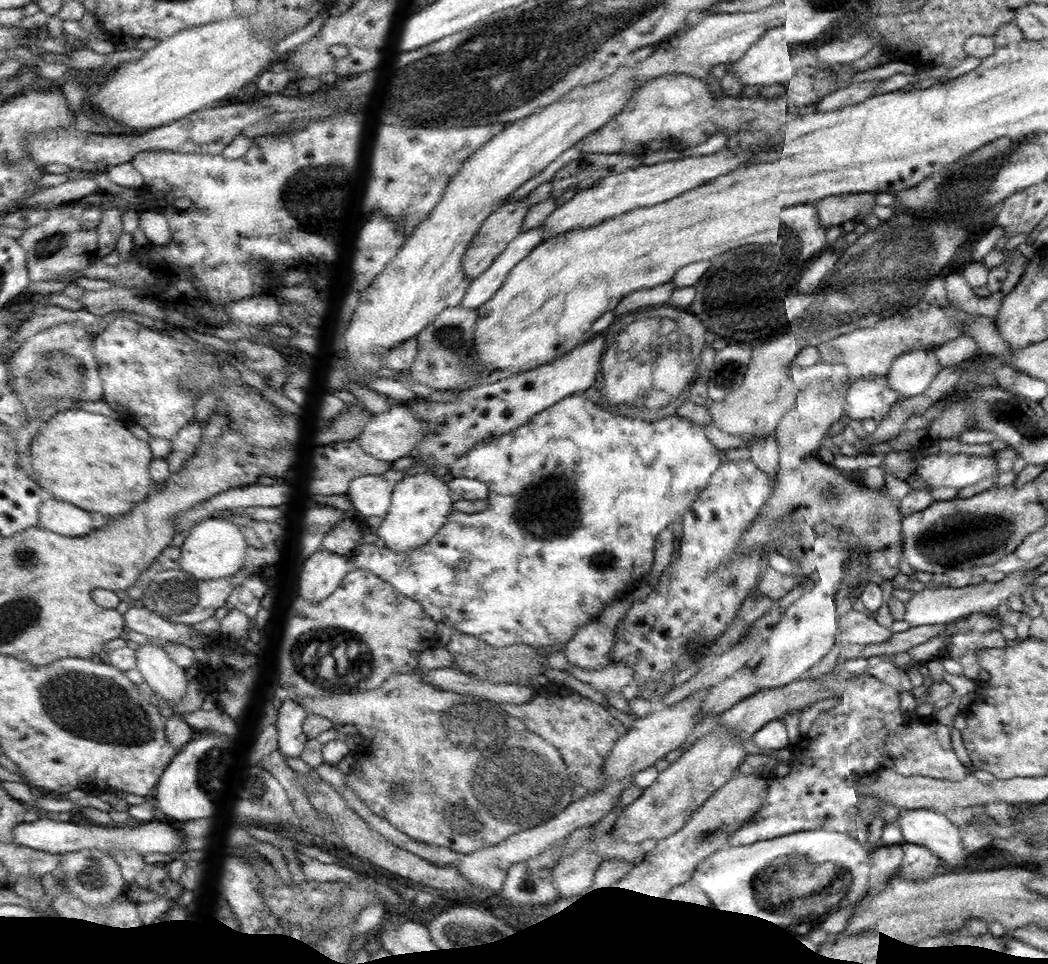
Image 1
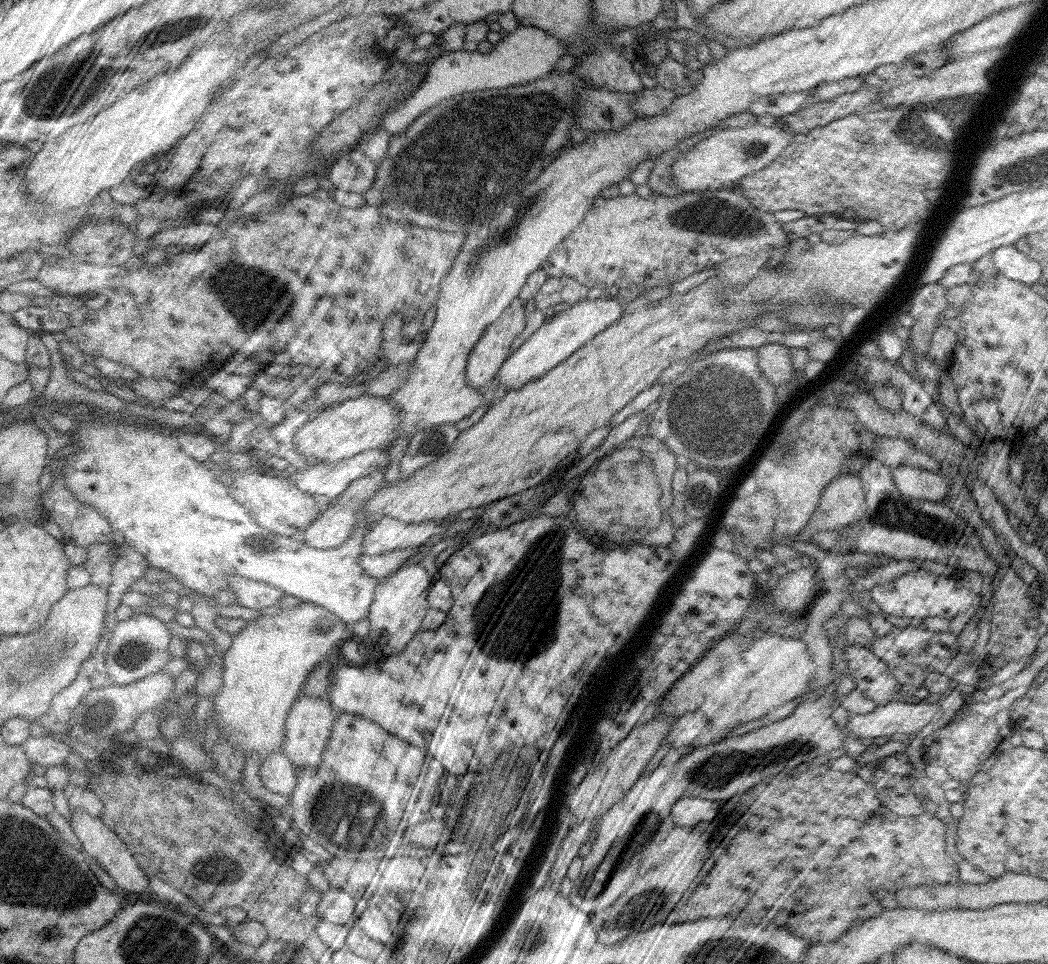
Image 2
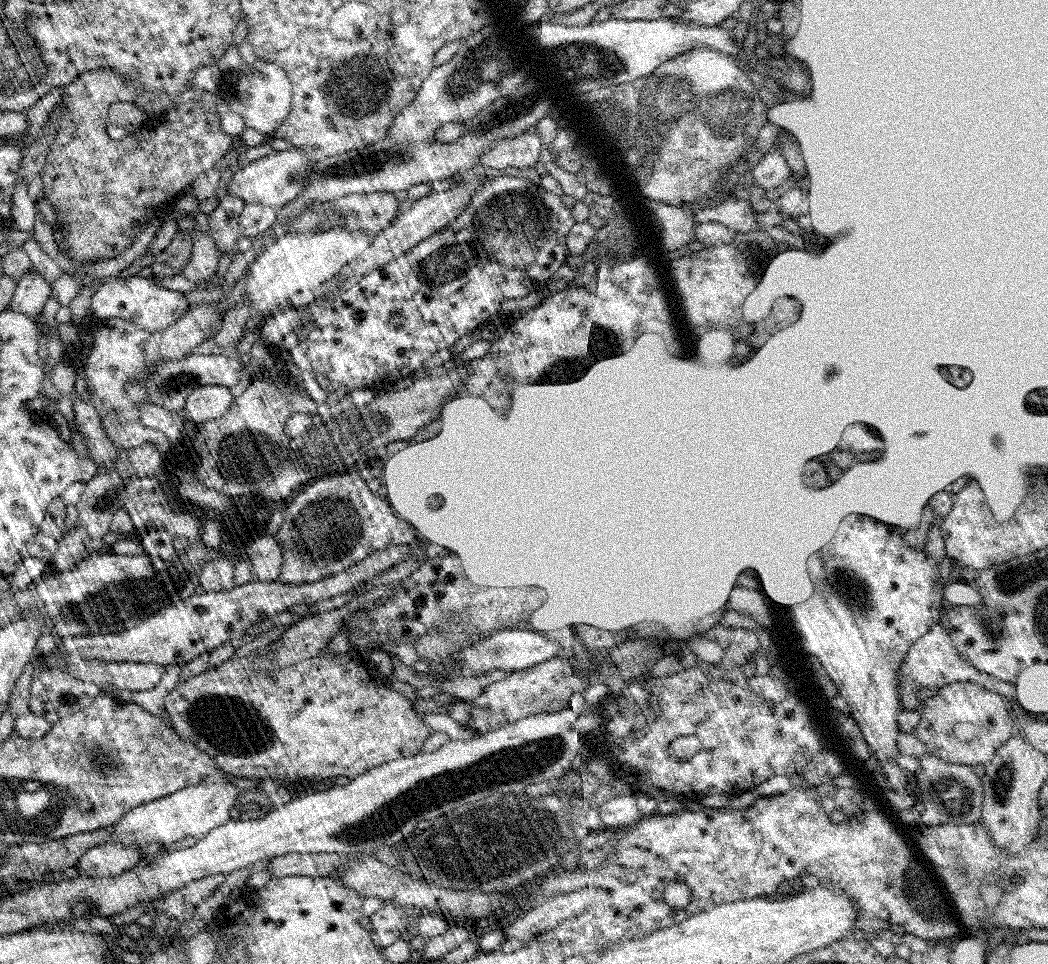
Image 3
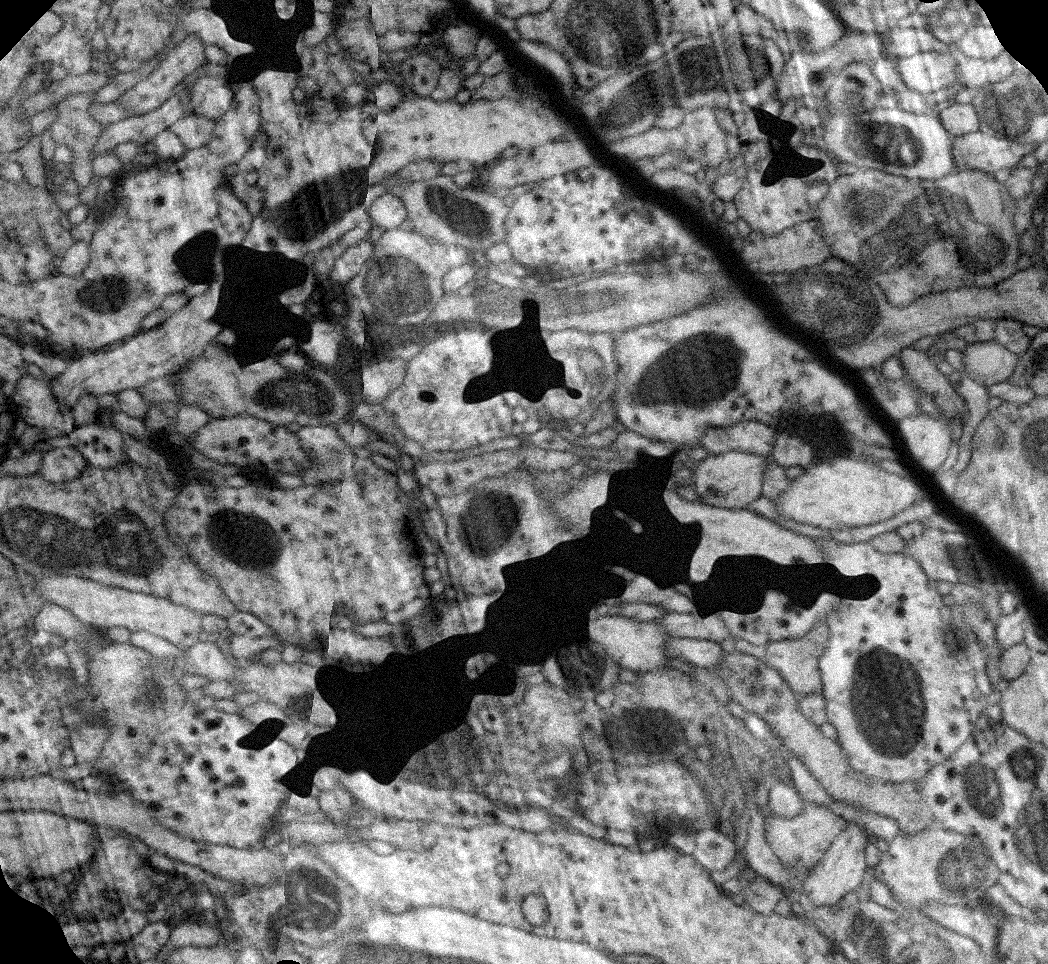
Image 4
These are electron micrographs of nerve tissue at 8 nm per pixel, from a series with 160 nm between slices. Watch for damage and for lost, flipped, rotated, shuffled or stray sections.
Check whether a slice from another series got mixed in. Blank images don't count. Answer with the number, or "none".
none

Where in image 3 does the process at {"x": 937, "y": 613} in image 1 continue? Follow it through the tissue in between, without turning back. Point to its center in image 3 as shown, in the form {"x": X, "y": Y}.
{"x": 275, "y": 180}

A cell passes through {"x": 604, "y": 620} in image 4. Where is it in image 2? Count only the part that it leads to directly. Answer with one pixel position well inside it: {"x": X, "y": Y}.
{"x": 364, "y": 425}

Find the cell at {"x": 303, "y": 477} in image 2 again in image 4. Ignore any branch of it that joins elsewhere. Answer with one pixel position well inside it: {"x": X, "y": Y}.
{"x": 699, "y": 623}

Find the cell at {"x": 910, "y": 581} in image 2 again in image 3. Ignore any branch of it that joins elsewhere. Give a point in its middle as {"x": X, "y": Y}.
{"x": 153, "y": 308}

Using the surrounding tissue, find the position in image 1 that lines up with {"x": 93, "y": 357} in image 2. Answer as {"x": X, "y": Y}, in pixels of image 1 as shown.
{"x": 168, "y": 250}

